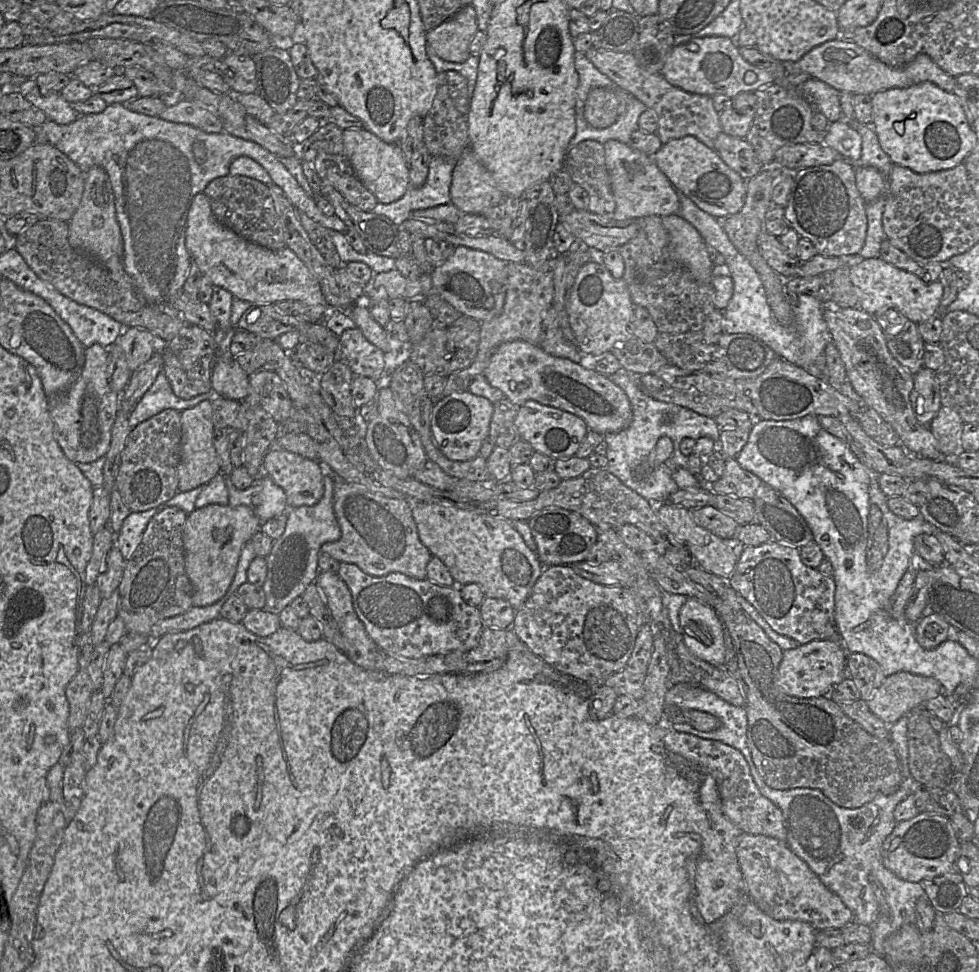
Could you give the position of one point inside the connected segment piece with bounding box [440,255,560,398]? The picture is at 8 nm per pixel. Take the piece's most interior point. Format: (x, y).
(530, 290)

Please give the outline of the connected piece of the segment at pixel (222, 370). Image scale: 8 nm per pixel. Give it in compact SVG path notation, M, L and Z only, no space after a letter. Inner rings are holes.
M217 358L212 369L211 386L219 395L242 401L249 392L249 375L244 372L235 358L229 360Z

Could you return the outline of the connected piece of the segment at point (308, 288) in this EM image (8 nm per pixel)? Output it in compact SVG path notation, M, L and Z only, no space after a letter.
M204 192L193 198L188 212L186 247L203 275L237 299L267 305L286 300L300 301L307 306L307 316L296 318L309 322L321 322L330 307L318 281L293 251L287 247L271 250L238 235L215 218Z

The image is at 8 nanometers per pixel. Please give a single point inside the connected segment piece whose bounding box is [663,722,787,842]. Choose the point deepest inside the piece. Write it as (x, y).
(742, 803)

